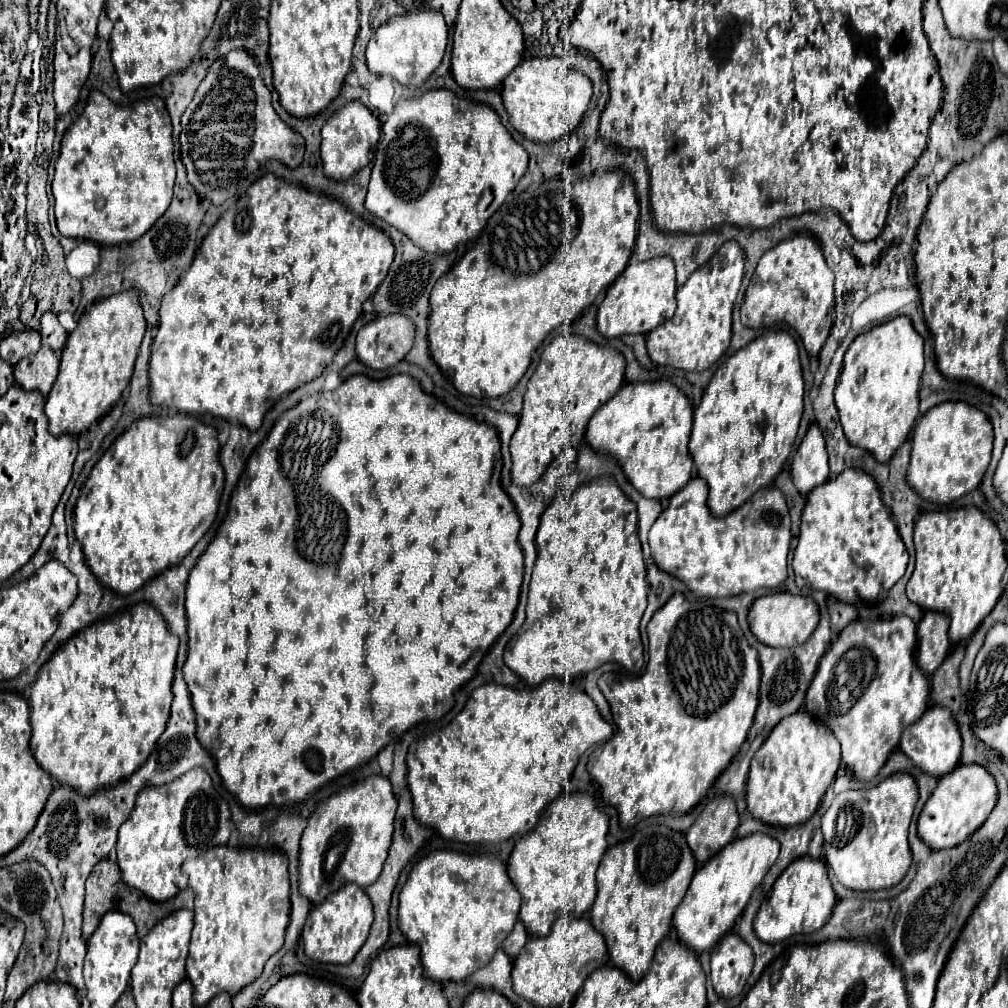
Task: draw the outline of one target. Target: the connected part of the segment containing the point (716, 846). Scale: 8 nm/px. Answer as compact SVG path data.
M727 796L711 800L685 834L695 860L703 864L711 856L715 856L715 852L719 852L735 838L737 826L739 814L735 800Z

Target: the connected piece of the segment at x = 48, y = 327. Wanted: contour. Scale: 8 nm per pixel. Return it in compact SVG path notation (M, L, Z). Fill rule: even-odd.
M47 312L41 318L41 342L45 346L49 346L51 350L55 350L55 352L61 352L65 348L67 332L59 324L59 320L57 320L57 316L53 312Z

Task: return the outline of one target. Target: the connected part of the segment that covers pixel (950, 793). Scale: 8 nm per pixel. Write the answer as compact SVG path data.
M959 764L953 772L943 776L923 806L917 820L919 838L933 850L943 850L967 840L991 814L997 802L997 784L993 776L979 764Z

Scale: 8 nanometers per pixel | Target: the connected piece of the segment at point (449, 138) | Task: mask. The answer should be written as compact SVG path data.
M429 90L419 98L399 100L385 120L365 208L373 216L399 228L417 248L425 252L451 252L459 244L479 236L491 214L513 192L527 164L529 156L525 148L513 140L491 106L457 98L451 90Z

